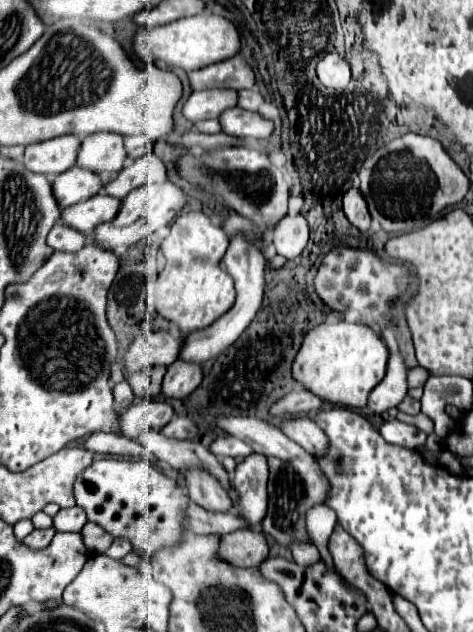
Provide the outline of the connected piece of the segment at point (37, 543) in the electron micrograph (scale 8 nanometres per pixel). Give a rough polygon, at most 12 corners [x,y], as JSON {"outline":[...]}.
{"outline":[[53,528],[33,530],[25,538],[31,550],[43,550],[49,546]]}

